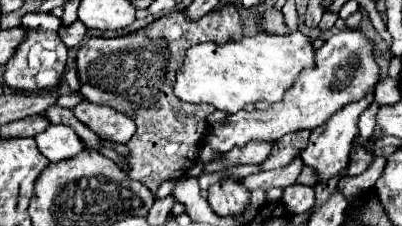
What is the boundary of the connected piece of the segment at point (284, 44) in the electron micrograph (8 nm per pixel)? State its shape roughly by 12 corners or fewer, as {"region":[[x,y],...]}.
{"region":[[300,30],[186,50],[174,94],[234,114],[280,102],[314,48]]}

